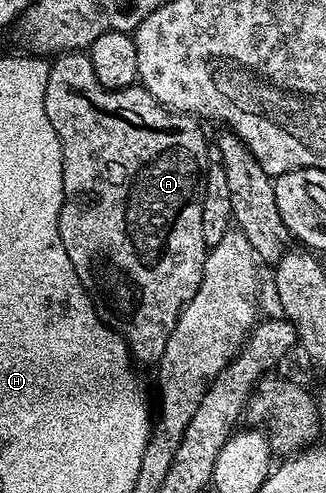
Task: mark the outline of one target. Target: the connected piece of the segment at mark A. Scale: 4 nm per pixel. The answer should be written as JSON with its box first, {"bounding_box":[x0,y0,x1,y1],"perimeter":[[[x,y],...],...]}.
{"bounding_box":[45,51,209,364],"perimeter":[[[68,51],[64,54],[54,56],[53,62],[47,69],[47,84],[45,85],[45,113],[49,117],[49,125],[53,125],[53,129],[57,133],[57,137],[61,141],[61,149],[63,150],[63,208],[59,211],[59,232],[61,233],[61,241],[65,245],[65,253],[69,253],[69,261],[73,261],[73,269],[77,273],[77,277],[83,282],[83,288],[86,289],[88,295],[91,296],[96,312],[101,313],[101,318],[107,326],[112,327],[118,335],[123,336],[127,343],[127,350],[130,351],[132,360],[136,364],[151,363],[158,364],[162,354],[165,353],[166,342],[169,341],[170,334],[173,333],[174,326],[177,325],[178,317],[182,313],[182,309],[194,294],[197,293],[201,285],[203,275],[203,263],[206,261],[208,254],[208,246],[201,229],[201,221],[203,220],[203,196],[201,194],[201,180],[204,178],[205,172],[209,166],[209,158],[207,159],[207,139],[203,136],[200,120],[194,115],[185,115],[182,111],[173,111],[170,107],[161,105],[161,101],[157,101],[157,97],[153,97],[141,85],[126,87],[125,89],[117,89],[110,91],[101,85],[101,81],[97,81],[97,77],[93,73],[93,65],[91,64],[90,54],[81,51]]]}

